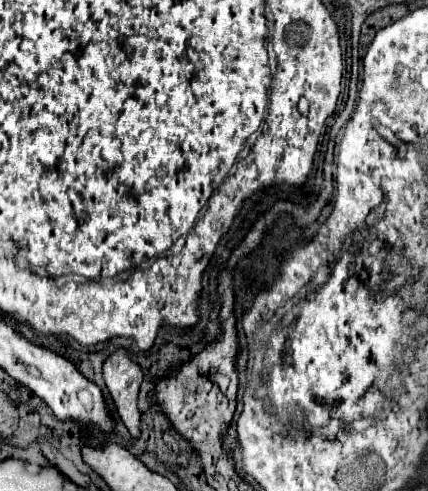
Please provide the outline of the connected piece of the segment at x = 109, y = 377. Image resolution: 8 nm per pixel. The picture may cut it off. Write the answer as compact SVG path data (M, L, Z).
M124 349L114 351L106 363L104 363L104 383L106 389L114 401L116 413L122 419L122 423L126 425L126 429L130 431L132 439L140 437L140 411L138 411L138 391L140 391L140 383L142 383L142 369L140 365L136 365L134 361L130 361L130 357L126 355Z

